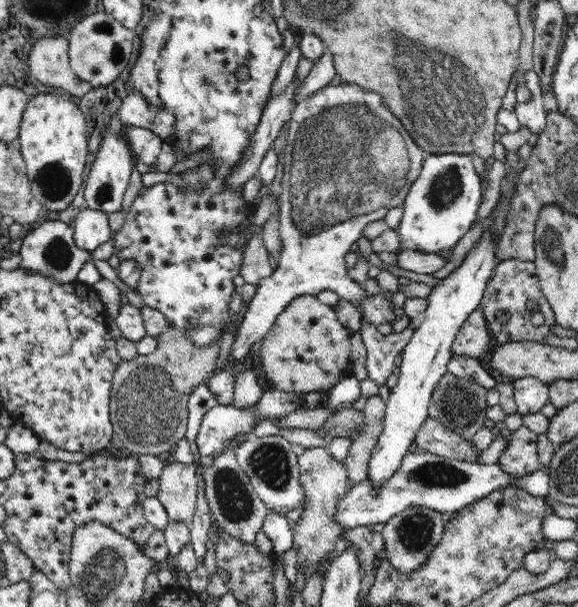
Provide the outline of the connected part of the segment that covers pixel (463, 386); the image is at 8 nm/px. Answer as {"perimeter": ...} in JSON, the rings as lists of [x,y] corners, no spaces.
{"perimeter":[[[447,372],[437,388],[435,388],[435,394],[433,394],[433,400],[429,404],[429,418],[439,422],[443,428],[451,430],[451,432],[457,432],[459,436],[463,436],[465,440],[473,440],[473,436],[485,428],[485,422],[489,420],[485,410],[489,408],[487,406],[487,394],[489,390],[481,388],[475,380],[463,380],[451,372]]]}

